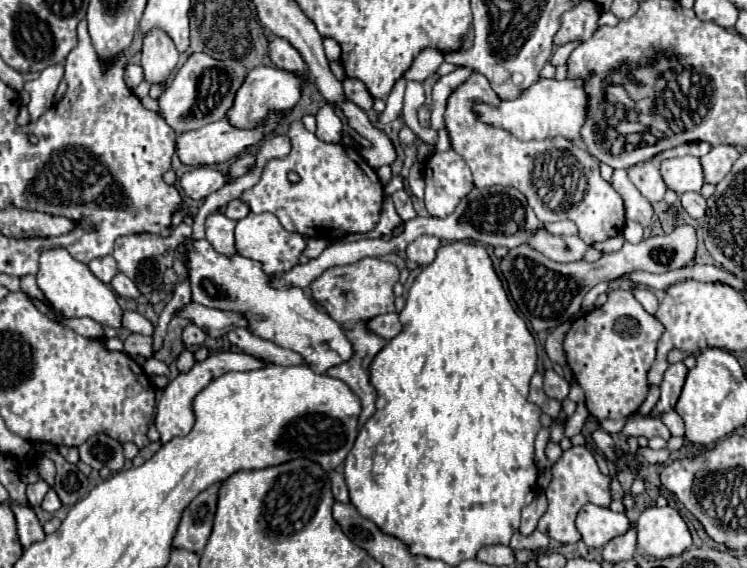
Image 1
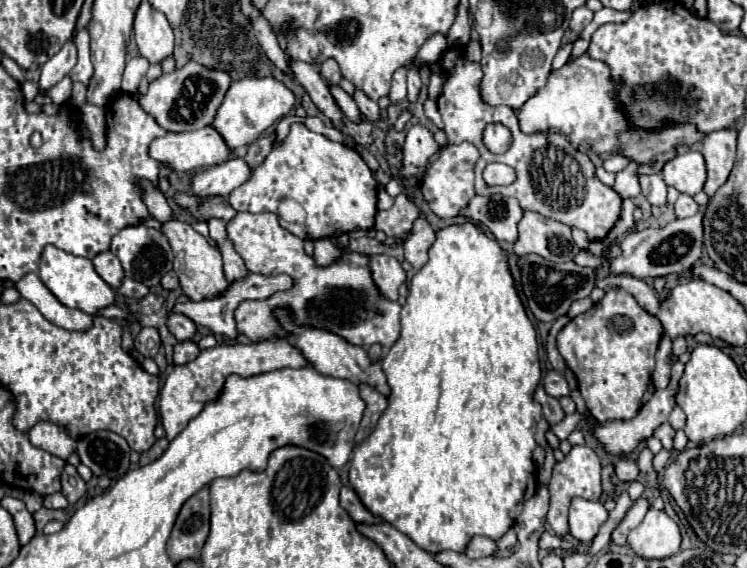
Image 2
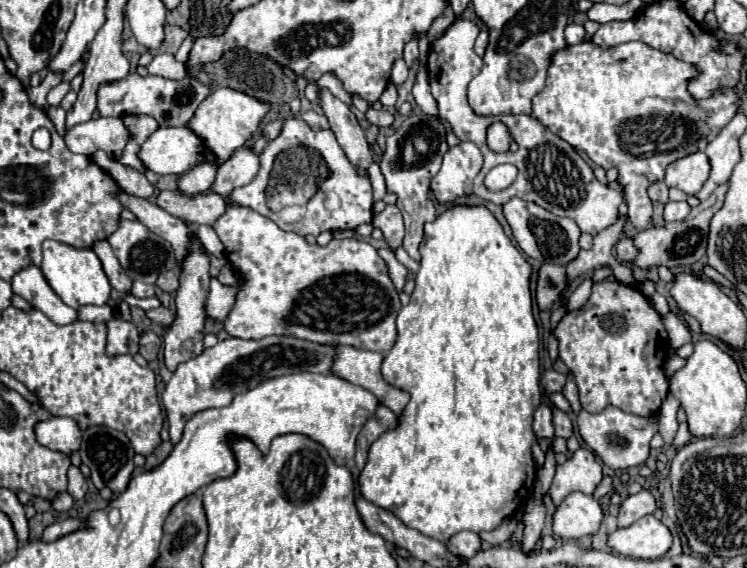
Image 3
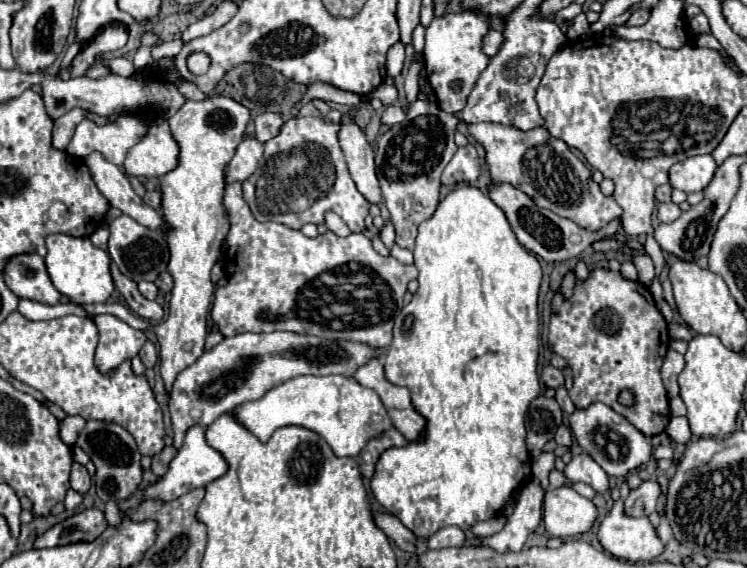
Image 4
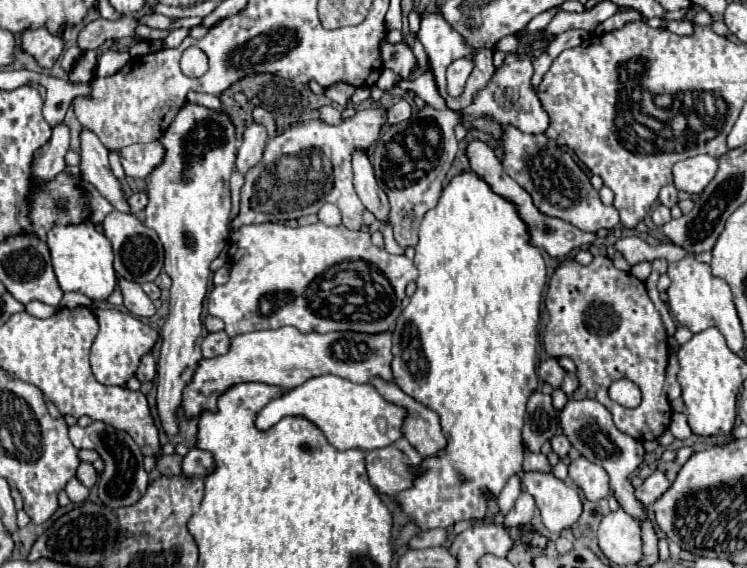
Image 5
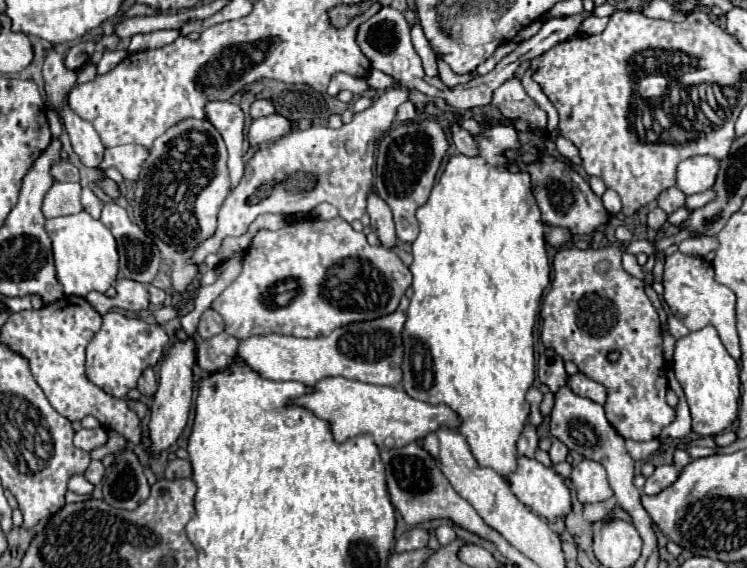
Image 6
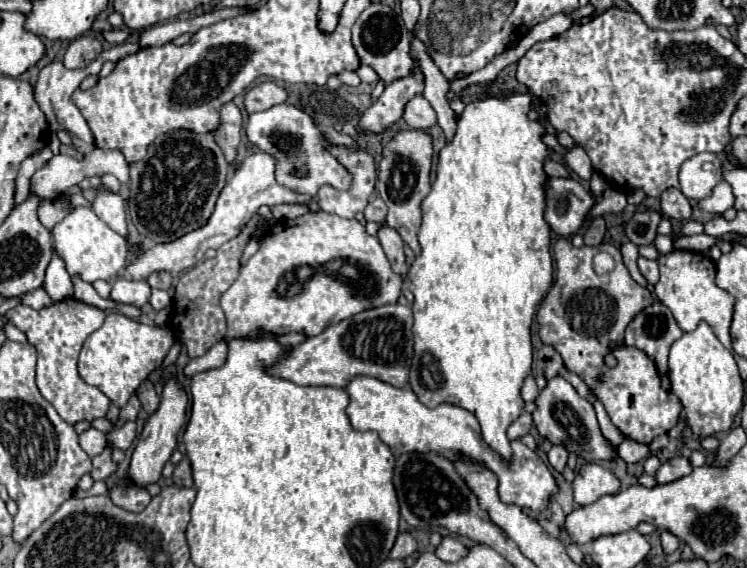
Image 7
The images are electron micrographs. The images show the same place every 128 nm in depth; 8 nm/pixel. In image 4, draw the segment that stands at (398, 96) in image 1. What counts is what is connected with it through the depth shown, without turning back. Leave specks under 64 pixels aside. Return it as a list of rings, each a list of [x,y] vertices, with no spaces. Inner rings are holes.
[[[398,42],[390,48],[386,68],[388,68],[390,78],[396,78],[402,72],[402,68],[404,68],[404,44],[402,42]]]

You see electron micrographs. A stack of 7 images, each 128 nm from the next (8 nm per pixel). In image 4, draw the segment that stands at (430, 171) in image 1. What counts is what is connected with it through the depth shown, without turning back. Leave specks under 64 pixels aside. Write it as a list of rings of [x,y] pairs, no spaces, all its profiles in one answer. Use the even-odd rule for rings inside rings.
[[[466,144],[458,148],[454,158],[448,162],[448,166],[442,172],[442,184],[466,184],[470,180],[476,180],[480,176],[480,158],[472,144]]]

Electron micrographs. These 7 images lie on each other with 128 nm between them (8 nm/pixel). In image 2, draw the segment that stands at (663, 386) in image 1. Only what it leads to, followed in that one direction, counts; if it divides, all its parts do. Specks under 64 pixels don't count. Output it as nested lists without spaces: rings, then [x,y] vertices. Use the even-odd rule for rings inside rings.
[[[676,362],[672,366],[672,374],[670,374],[670,384],[664,388],[664,390],[656,390],[654,396],[650,398],[650,402],[632,418],[632,420],[610,420],[610,422],[604,422],[604,428],[600,422],[590,422],[596,438],[604,444],[604,448],[614,454],[614,456],[628,456],[634,452],[634,448],[638,446],[638,442],[646,440],[648,436],[652,436],[652,432],[664,424],[672,412],[672,408],[676,406],[676,392],[678,392],[678,380],[680,376],[684,374],[685,365],[682,362]]]

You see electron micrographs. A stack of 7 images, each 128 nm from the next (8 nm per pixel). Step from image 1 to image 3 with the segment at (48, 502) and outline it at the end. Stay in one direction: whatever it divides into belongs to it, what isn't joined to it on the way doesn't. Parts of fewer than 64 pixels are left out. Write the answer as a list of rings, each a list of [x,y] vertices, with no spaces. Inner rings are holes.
[[[62,492],[62,494],[58,494],[50,504],[52,504],[54,510],[58,510],[58,512],[66,512],[66,510],[72,508],[74,500],[72,500],[72,496],[70,496],[68,492]]]

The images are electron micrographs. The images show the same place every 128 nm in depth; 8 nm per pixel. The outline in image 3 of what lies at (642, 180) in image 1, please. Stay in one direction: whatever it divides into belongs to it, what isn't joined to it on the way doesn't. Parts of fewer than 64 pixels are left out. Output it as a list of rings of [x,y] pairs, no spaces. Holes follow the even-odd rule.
[[[654,182],[648,186],[648,196],[652,202],[668,202],[668,186],[664,182]]]

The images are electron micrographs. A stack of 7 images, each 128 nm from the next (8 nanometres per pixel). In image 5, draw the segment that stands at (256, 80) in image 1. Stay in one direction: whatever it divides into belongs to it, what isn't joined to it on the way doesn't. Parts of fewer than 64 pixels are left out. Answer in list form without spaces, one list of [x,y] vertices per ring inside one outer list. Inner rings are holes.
[[[186,102],[186,106],[176,114],[174,122],[166,128],[164,136],[160,138],[162,146],[166,148],[166,156],[164,156],[164,162],[148,176],[148,206],[146,206],[146,220],[144,224],[148,228],[152,228],[158,236],[160,236],[160,242],[164,244],[164,270],[166,274],[170,276],[172,280],[172,286],[170,286],[170,314],[166,318],[166,324],[162,326],[162,348],[160,348],[160,358],[158,358],[158,414],[160,414],[160,420],[162,420],[162,428],[166,430],[168,436],[174,436],[178,432],[178,420],[176,420],[176,410],[180,408],[180,402],[182,402],[182,390],[184,386],[190,382],[190,378],[194,376],[196,372],[196,366],[198,362],[202,360],[202,352],[200,352],[200,344],[202,344],[202,322],[200,322],[200,312],[202,312],[202,302],[206,298],[206,292],[208,292],[208,278],[210,278],[210,262],[214,258],[220,256],[222,248],[226,248],[230,244],[230,232],[228,232],[228,222],[230,222],[230,186],[228,186],[228,178],[232,174],[232,168],[234,168],[234,158],[236,158],[236,126],[232,122],[232,116],[226,114],[226,112],[216,112],[212,108],[204,108],[200,104],[190,104]]]

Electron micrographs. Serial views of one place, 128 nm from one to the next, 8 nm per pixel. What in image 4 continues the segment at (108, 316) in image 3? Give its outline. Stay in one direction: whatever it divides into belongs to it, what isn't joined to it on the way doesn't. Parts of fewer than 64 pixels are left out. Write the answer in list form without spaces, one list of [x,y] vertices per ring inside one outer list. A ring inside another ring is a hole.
[[[24,298],[18,302],[18,312],[22,316],[26,316],[28,320],[50,320],[50,318],[60,318],[60,316],[66,316],[66,314],[94,318],[82,306],[76,306],[72,302],[56,304],[56,306],[46,306],[46,304],[40,304],[40,302],[34,302],[34,300],[24,300]]]

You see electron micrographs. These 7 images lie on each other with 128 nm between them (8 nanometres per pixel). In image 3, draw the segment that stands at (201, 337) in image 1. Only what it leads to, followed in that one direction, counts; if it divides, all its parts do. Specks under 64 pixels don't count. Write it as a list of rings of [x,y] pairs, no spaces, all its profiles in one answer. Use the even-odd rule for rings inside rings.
[[[160,306],[156,310],[150,310],[148,316],[150,316],[152,322],[160,322],[164,328],[170,328],[172,326],[172,320],[174,320],[174,314],[168,308],[164,308],[164,306]]]

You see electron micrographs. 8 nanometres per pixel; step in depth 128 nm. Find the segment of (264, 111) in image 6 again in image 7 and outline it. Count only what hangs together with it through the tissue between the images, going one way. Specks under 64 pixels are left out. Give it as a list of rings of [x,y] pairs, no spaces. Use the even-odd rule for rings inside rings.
[[[262,82],[246,94],[244,106],[246,106],[248,114],[252,114],[252,112],[268,110],[276,104],[282,104],[284,100],[286,100],[286,90],[284,88],[276,86],[274,82]]]

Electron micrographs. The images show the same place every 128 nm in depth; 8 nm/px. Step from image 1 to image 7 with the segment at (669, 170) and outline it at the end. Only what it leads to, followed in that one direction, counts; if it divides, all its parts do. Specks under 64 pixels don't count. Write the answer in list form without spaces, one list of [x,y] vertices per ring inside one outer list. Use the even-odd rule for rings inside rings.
[[[702,152],[688,158],[680,166],[680,190],[686,198],[702,200],[712,194],[712,188],[722,180],[722,162],[712,152]]]

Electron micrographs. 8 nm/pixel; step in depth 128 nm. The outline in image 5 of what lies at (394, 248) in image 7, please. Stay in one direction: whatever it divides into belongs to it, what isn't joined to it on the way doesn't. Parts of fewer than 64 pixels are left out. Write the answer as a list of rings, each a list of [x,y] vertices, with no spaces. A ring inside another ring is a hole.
[[[354,150],[354,154],[352,154],[352,170],[354,170],[354,188],[356,188],[356,194],[362,200],[362,204],[380,222],[388,222],[388,212],[390,212],[388,198],[386,198],[384,190],[376,184],[372,164],[370,164],[364,150]]]

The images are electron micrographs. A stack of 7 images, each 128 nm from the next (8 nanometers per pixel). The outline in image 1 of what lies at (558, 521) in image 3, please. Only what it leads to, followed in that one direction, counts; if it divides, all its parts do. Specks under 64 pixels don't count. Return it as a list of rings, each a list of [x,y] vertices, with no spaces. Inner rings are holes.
[[[586,504],[576,518],[576,526],[588,546],[602,548],[604,544],[608,544],[608,540],[628,532],[630,520],[626,518],[626,514],[612,512],[610,508]]]

